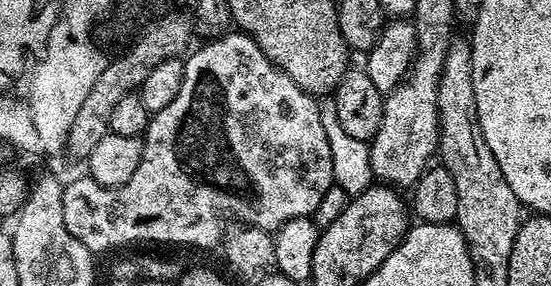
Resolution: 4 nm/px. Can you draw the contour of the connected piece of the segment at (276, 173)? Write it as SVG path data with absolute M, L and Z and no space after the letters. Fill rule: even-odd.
M229 30L224 36L217 36L203 42L203 45L183 60L183 81L181 82L181 90L177 90L177 98L173 98L173 102L169 102L169 106L165 106L165 110L154 113L149 122L145 135L142 137L143 153L141 154L141 166L137 166L137 170L133 173L133 178L129 178L129 182L125 182L125 186L117 186L116 188L106 188L101 186L101 182L97 182L90 174L82 174L76 180L67 180L63 185L63 203L62 213L64 214L64 224L69 230L69 234L73 234L77 241L81 242L90 250L91 253L100 254L106 248L119 248L122 244L135 244L138 240L152 240L155 244L192 244L195 248L203 248L207 244L207 220L211 220L215 216L215 212L220 212L223 216L236 216L234 219L240 224L249 224L252 228L260 228L266 232L274 233L275 229L280 228L285 222L289 222L289 218L301 218L302 216L314 217L317 206L321 203L321 198L325 198L325 190L329 190L335 184L333 174L332 151L329 150L328 137L324 131L324 125L321 122L321 105L320 101L311 93L301 90L301 86L297 86L297 82L293 82L293 78L289 78L289 74L285 74L281 69L268 58L257 41L252 36L247 35L242 30Z

